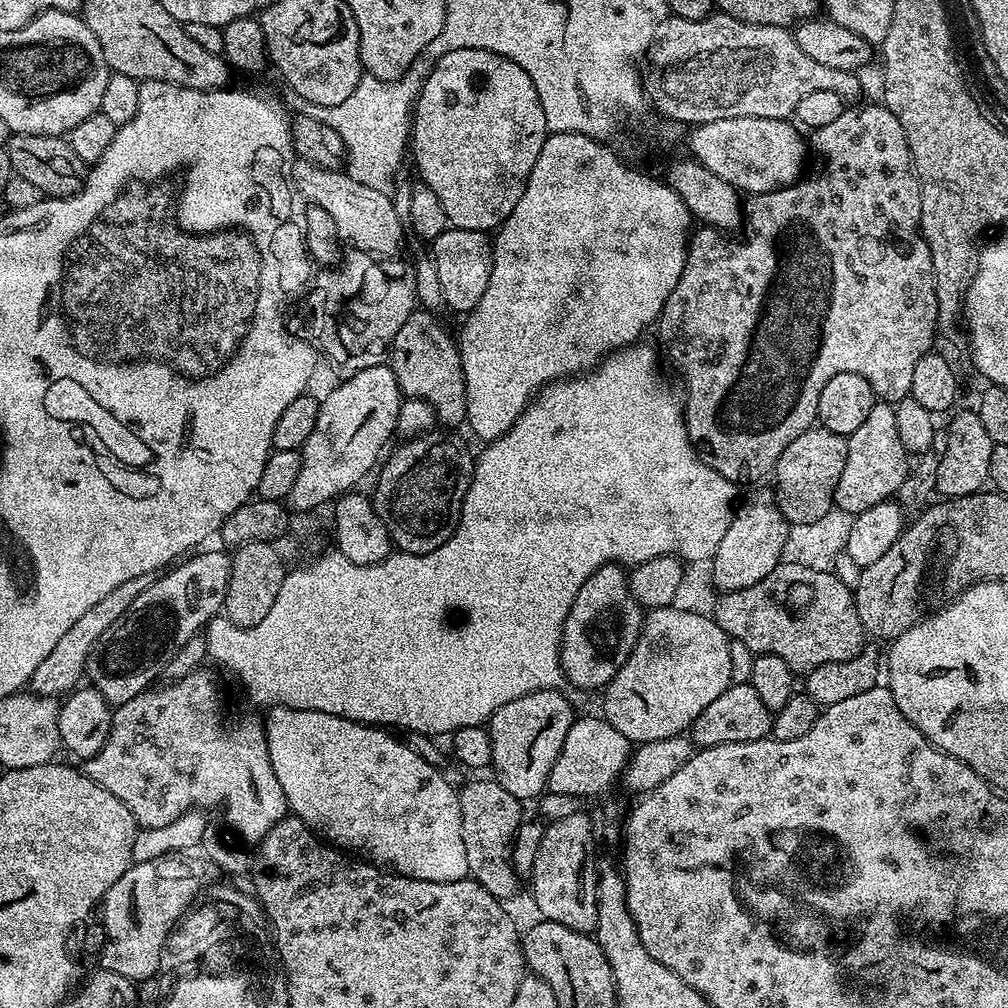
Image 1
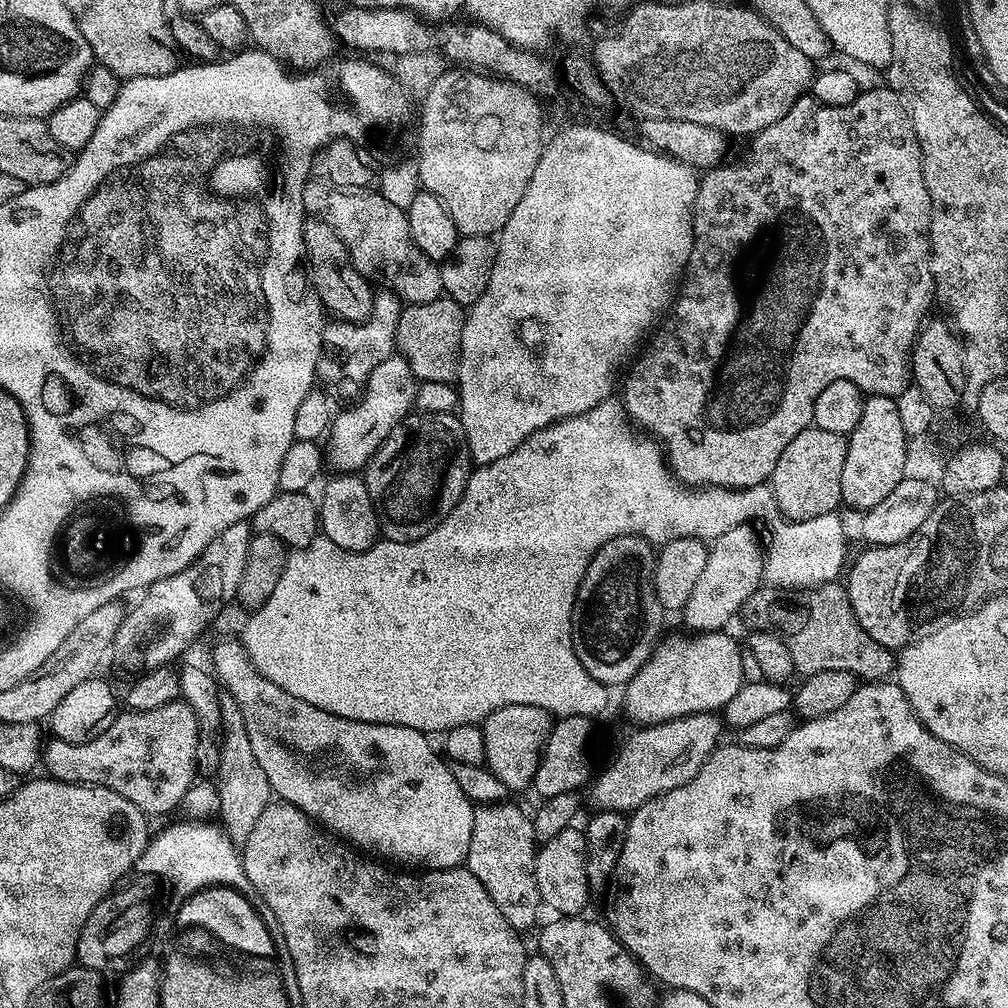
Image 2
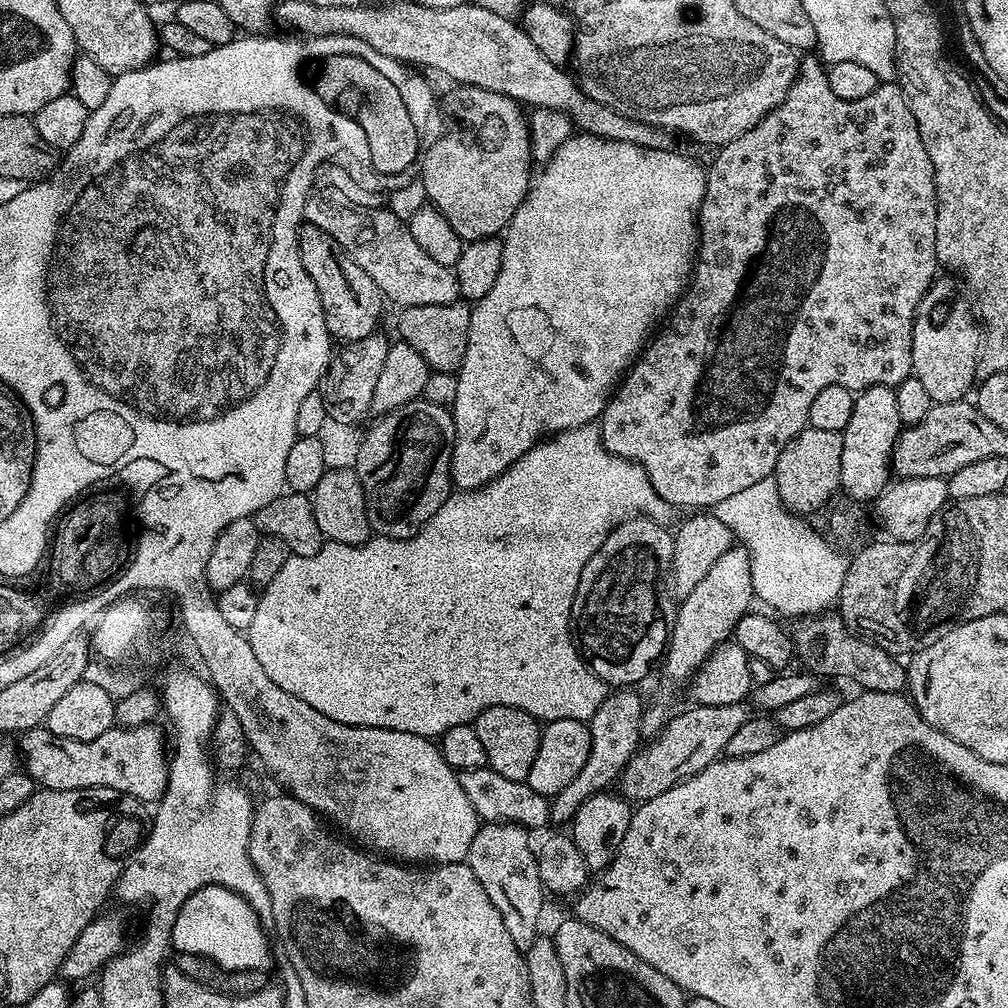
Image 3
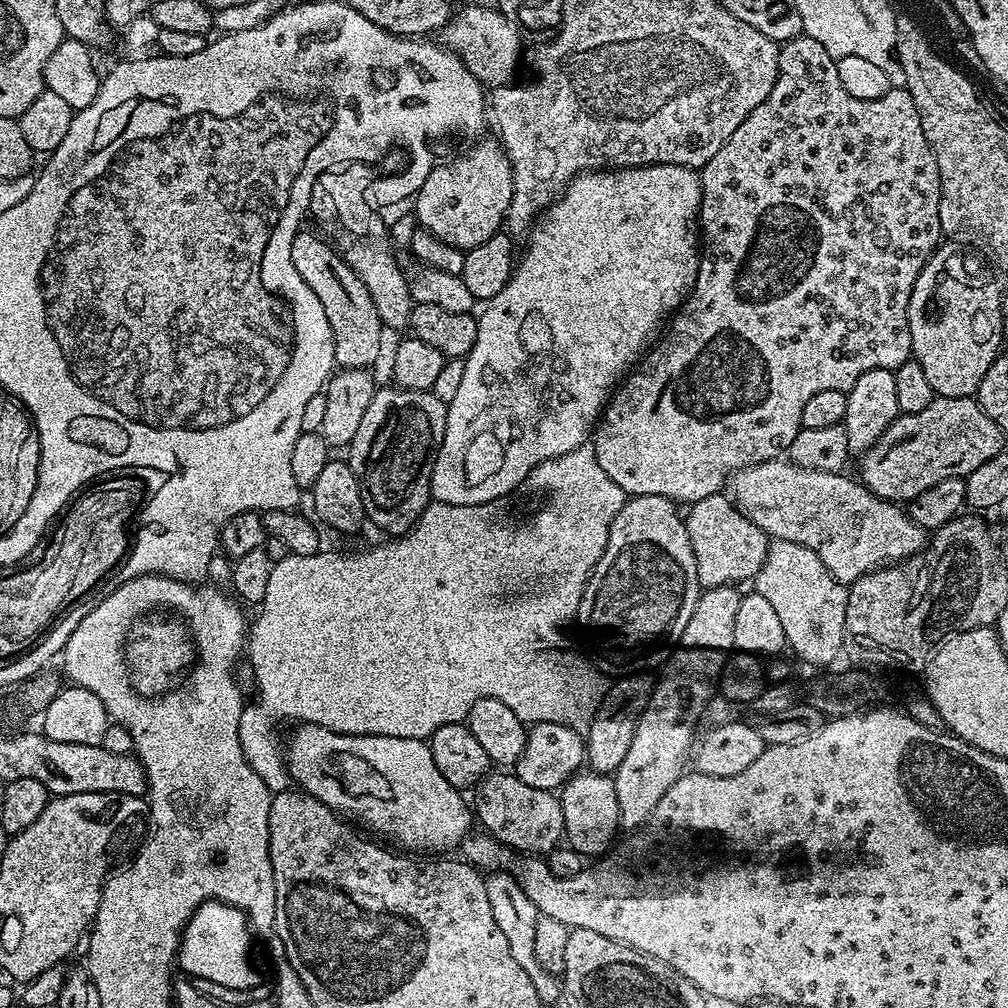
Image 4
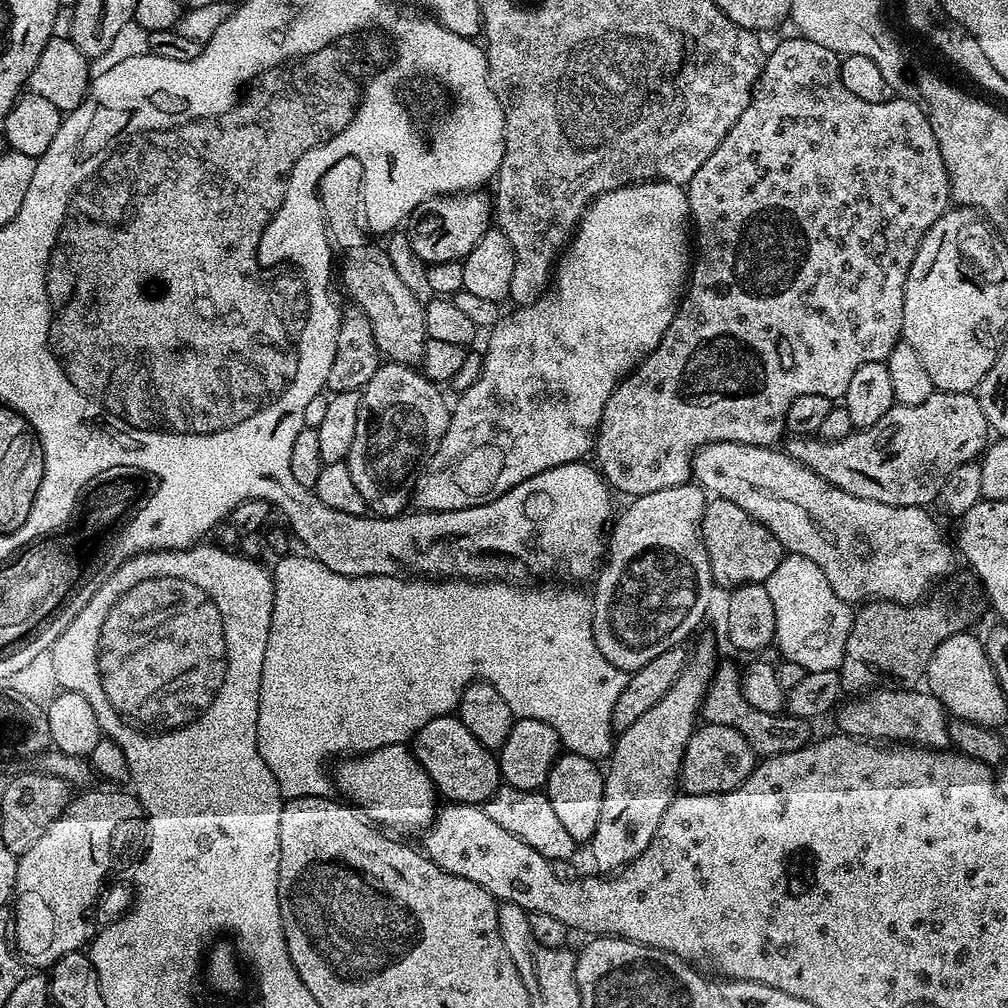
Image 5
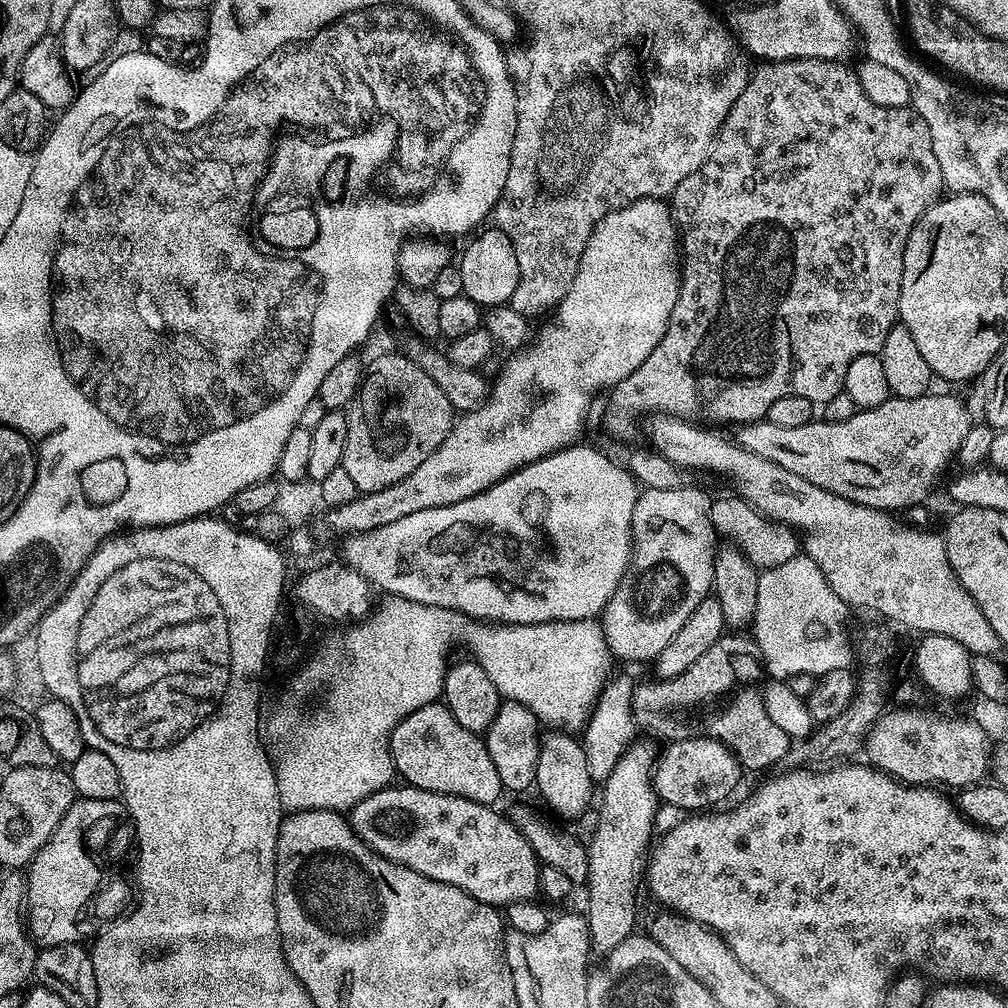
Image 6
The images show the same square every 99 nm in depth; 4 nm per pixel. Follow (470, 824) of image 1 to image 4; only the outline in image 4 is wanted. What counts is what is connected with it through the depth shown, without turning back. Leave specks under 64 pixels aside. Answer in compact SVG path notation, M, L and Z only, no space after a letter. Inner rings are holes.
M507 871L488 872L484 881L486 895L490 897L490 910L494 914L494 922L498 922L498 930L506 938L510 946L510 954L518 961L518 966L530 974L530 982L534 982L534 990L538 990L538 998L541 1005L548 1006L562 996L562 984L553 973L542 970L538 958L534 958L534 926L538 922L540 913L537 912L534 902L526 898L522 886L518 886L516 877Z

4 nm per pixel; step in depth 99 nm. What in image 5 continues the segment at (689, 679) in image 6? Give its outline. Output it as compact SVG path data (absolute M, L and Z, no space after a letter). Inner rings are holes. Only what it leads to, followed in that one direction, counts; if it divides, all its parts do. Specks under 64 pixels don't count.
M721 663L713 671L712 681L708 683L708 693L704 695L702 716L707 723L730 726L734 730L738 730L738 734L742 734L742 738L746 738L748 745L760 758L793 752L810 743L809 721L787 714L766 714L762 710L750 706L750 702L746 702L744 693L740 691L742 676L739 669L736 670L732 664L723 664Z

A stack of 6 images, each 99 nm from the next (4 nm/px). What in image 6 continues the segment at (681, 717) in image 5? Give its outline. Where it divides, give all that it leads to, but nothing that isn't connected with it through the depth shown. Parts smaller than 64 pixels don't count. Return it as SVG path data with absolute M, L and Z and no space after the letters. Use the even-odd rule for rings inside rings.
M637 739L629 744L618 758L618 766L602 781L604 793L599 793L600 821L586 847L589 860L588 920L592 950L606 954L628 936L636 924L636 887L641 887L646 876L646 853L652 840L652 823L656 820L658 797L654 783L654 769L658 748L648 740Z

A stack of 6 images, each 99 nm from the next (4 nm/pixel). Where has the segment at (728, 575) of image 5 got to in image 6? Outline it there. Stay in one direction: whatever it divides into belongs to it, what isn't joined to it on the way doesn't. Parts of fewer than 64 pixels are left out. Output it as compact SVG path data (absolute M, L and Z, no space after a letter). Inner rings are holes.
M735 494L716 496L710 510L712 529L721 541L729 540L735 551L741 552L747 560L758 570L782 566L782 562L790 562L790 558L798 555L798 536L793 529L769 520L747 500Z

